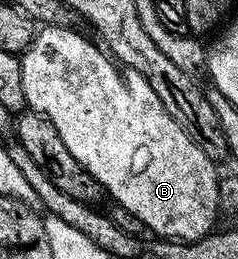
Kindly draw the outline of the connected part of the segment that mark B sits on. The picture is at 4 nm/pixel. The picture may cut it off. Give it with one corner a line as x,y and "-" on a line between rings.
43,26
40,31
40,34
38,31
32,37
31,43
27,45
27,49
21,55
21,84
25,84
25,100
28,107
39,114
44,114
51,121
53,128
57,128
57,136
61,136
61,140
65,140
65,148
69,148
69,152
73,152
73,156
77,156
77,160
81,160
83,167
101,183
104,191
110,197
112,194
111,198
116,203
123,205
126,210
137,216
137,219
143,222
148,231
152,230
152,235
173,236
176,242
195,242
214,231
217,226
215,217
220,217
221,214
217,196
220,171
215,171
216,163
209,156
205,156
205,152
201,152
201,148
189,137
185,128
181,128
181,124
177,124
177,120
173,120
173,116
169,116
169,112
165,112
165,104
161,104
157,92
153,92
153,88
149,88
149,80
145,80
145,76
132,70
120,69
94,41
91,43
86,38
88,36
86,33
78,30
66,30
63,26

